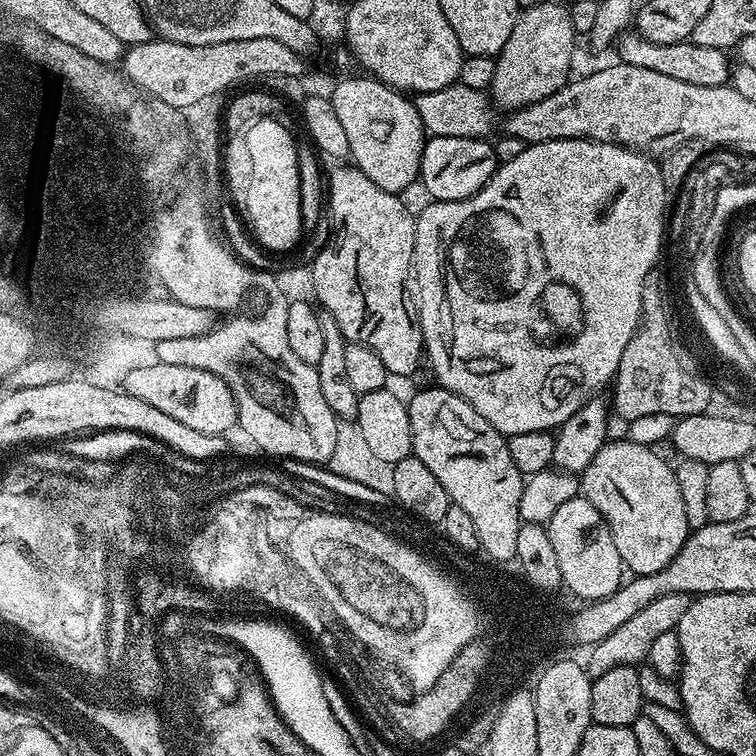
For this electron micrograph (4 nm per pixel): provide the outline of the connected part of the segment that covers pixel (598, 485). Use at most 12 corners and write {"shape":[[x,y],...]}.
{"shape":[[604,443],[582,495],[632,576],[658,574],[690,531],[655,447]]}

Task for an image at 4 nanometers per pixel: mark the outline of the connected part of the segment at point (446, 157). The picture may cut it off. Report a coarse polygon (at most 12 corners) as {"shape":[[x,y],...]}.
{"shape":[[484,138],[425,139],[418,180],[465,200],[495,174]]}

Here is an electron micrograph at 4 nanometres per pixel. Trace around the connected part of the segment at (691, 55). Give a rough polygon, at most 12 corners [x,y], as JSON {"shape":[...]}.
{"shape":[[691,39],[616,40],[619,63],[658,70],[690,86],[728,84],[733,61]]}

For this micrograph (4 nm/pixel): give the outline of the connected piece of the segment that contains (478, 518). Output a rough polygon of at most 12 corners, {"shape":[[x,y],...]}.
{"shape":[[448,388],[407,401],[412,455],[515,561],[525,475],[508,441]]}

